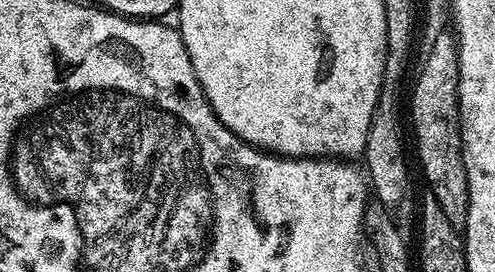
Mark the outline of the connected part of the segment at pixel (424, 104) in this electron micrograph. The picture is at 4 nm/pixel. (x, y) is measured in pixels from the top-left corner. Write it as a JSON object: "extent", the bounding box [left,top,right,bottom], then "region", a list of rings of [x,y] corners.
{"extent":[411,31,469,228],"region":[[[443,31],[436,36],[436,40],[429,46],[429,54],[422,66],[411,94],[411,120],[417,140],[417,154],[423,163],[423,172],[428,182],[428,189],[436,196],[443,214],[456,228],[464,227],[466,211],[469,208],[469,183],[467,182],[466,166],[462,160],[462,140],[460,116],[458,114],[458,56],[457,43],[454,35]]]}

